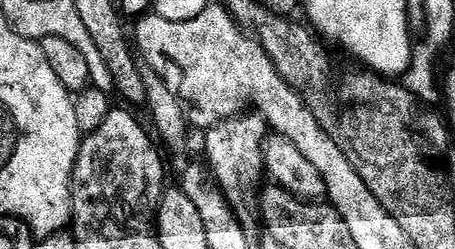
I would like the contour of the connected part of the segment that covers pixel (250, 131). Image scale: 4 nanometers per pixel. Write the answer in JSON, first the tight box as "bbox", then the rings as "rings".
{"bbox":[203,113,268,212],"rings":[[[249,113],[221,119],[205,129],[203,135],[209,171],[228,203],[238,212],[242,212],[242,209],[251,204],[254,196],[251,188],[259,182],[261,176],[263,178],[265,173],[263,144],[268,134],[268,123],[260,113]]]}

